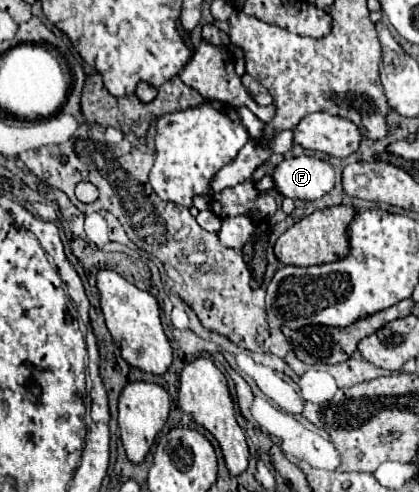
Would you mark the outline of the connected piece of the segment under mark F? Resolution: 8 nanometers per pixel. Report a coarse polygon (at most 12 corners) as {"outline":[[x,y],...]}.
{"outline":[[309,155],[277,165],[283,197],[319,199],[333,189],[327,161]]}

